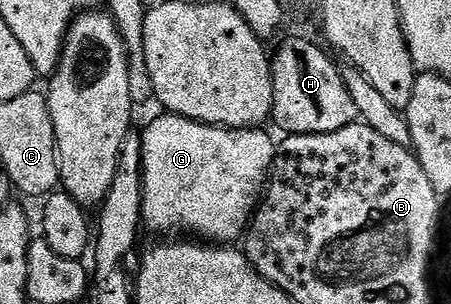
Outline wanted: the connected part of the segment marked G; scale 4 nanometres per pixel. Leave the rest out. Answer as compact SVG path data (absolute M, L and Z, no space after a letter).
M161 112L161 115L150 124L141 134L143 148L143 212L141 220L146 231L154 230L157 236L173 236L176 230L182 230L182 235L196 236L209 244L233 244L249 229L249 223L263 197L263 191L269 181L269 171L273 168L273 158L277 155L275 138L261 128L246 128L243 130L229 130L225 126L209 126L206 122L197 122L194 118L184 118L178 114Z

